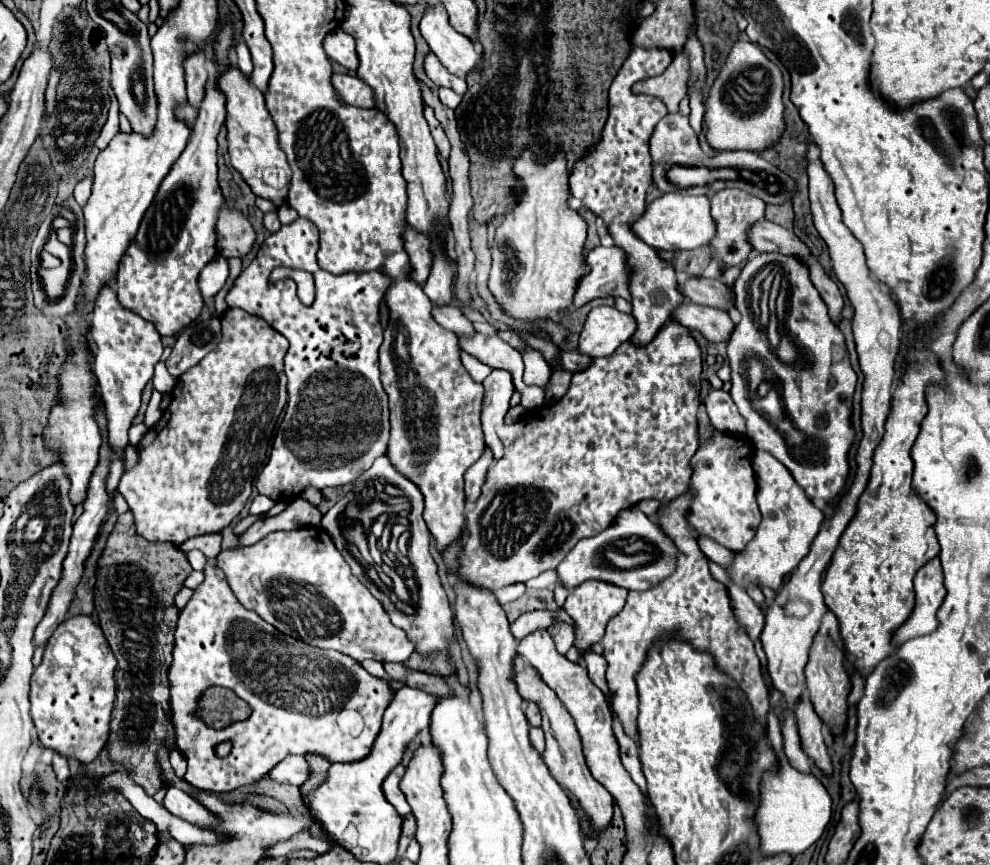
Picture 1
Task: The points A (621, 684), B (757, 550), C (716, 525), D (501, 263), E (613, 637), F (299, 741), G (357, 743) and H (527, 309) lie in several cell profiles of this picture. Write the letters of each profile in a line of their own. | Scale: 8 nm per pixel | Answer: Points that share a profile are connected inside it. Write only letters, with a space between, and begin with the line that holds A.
A E
B
C
D H
F G

